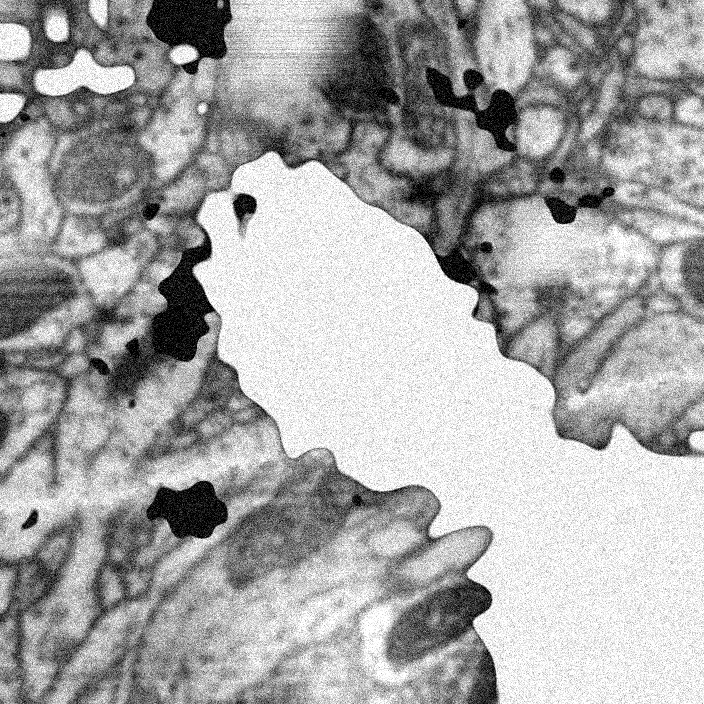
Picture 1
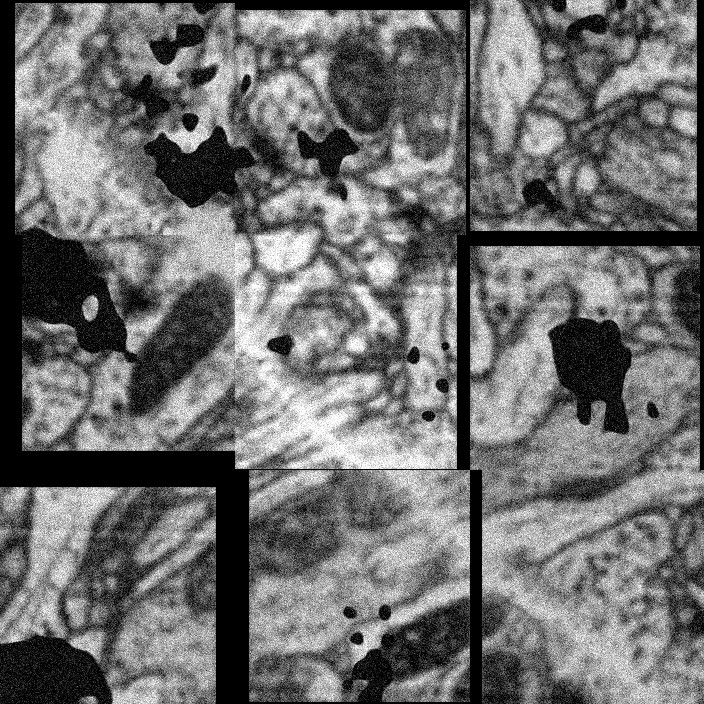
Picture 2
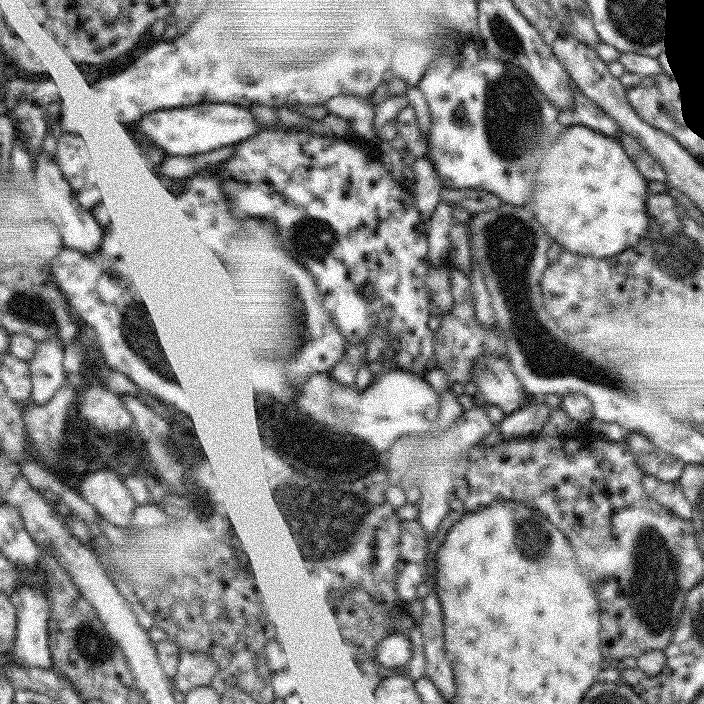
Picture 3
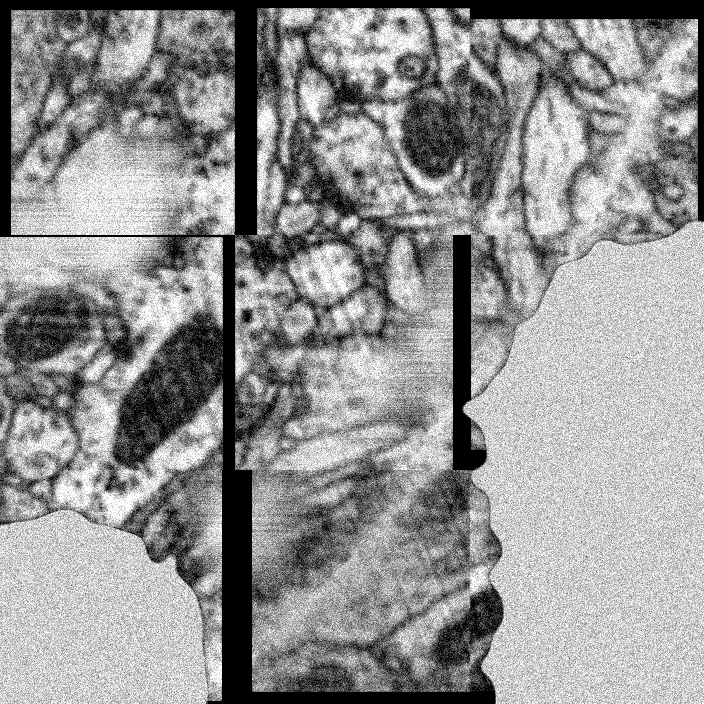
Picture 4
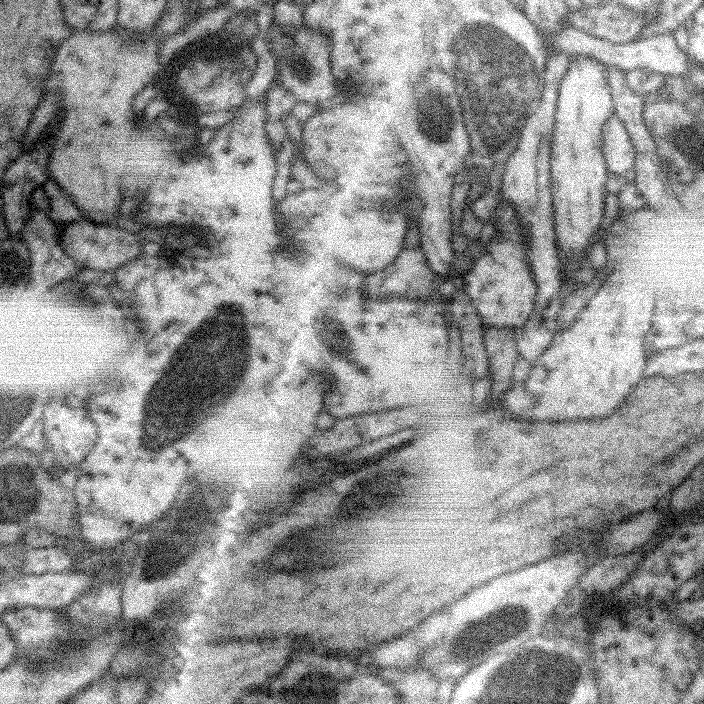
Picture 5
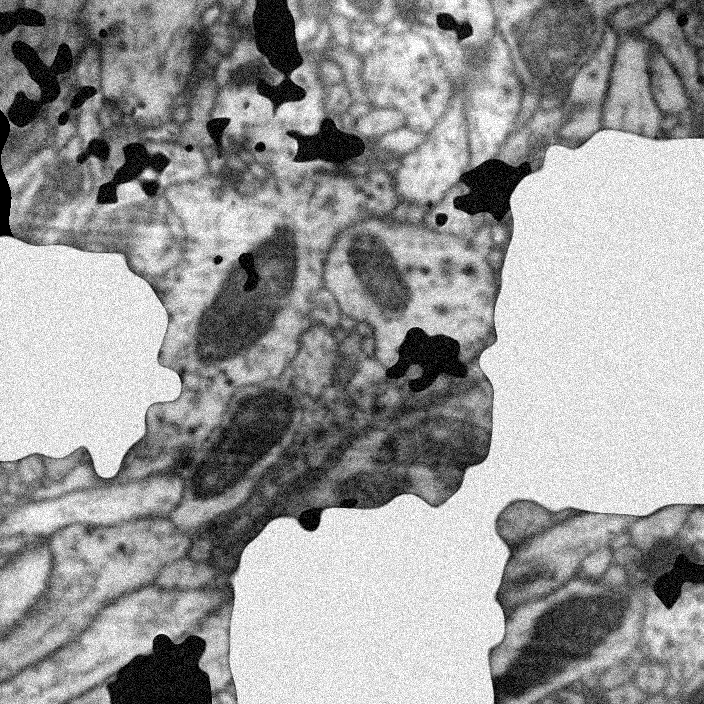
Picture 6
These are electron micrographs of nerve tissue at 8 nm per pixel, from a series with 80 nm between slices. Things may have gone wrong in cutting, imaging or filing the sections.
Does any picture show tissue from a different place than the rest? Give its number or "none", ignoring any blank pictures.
3

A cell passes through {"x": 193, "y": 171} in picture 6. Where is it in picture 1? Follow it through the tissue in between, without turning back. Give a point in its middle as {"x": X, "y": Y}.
{"x": 2, "y": 213}

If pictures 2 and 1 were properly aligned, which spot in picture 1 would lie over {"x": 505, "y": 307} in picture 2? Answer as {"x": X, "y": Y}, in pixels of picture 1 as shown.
{"x": 510, "y": 287}

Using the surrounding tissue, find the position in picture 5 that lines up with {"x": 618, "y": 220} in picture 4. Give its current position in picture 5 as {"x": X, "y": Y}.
{"x": 632, "y": 203}

